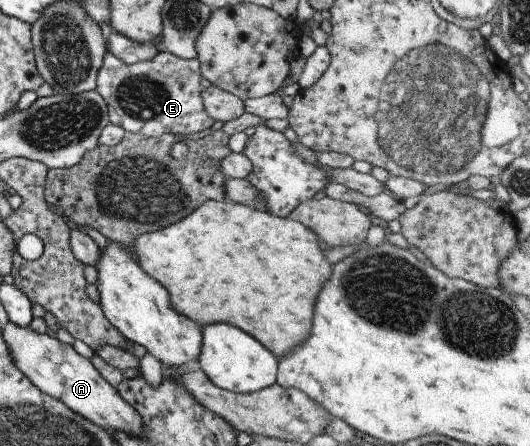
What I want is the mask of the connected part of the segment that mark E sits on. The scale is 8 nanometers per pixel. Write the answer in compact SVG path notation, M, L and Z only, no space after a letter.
M106 50L96 76L95 91L104 99L108 121L125 133L147 138L174 134L185 139L186 135L208 129L213 123L200 99L200 76L197 58L182 59L158 52L150 61L126 64Z

